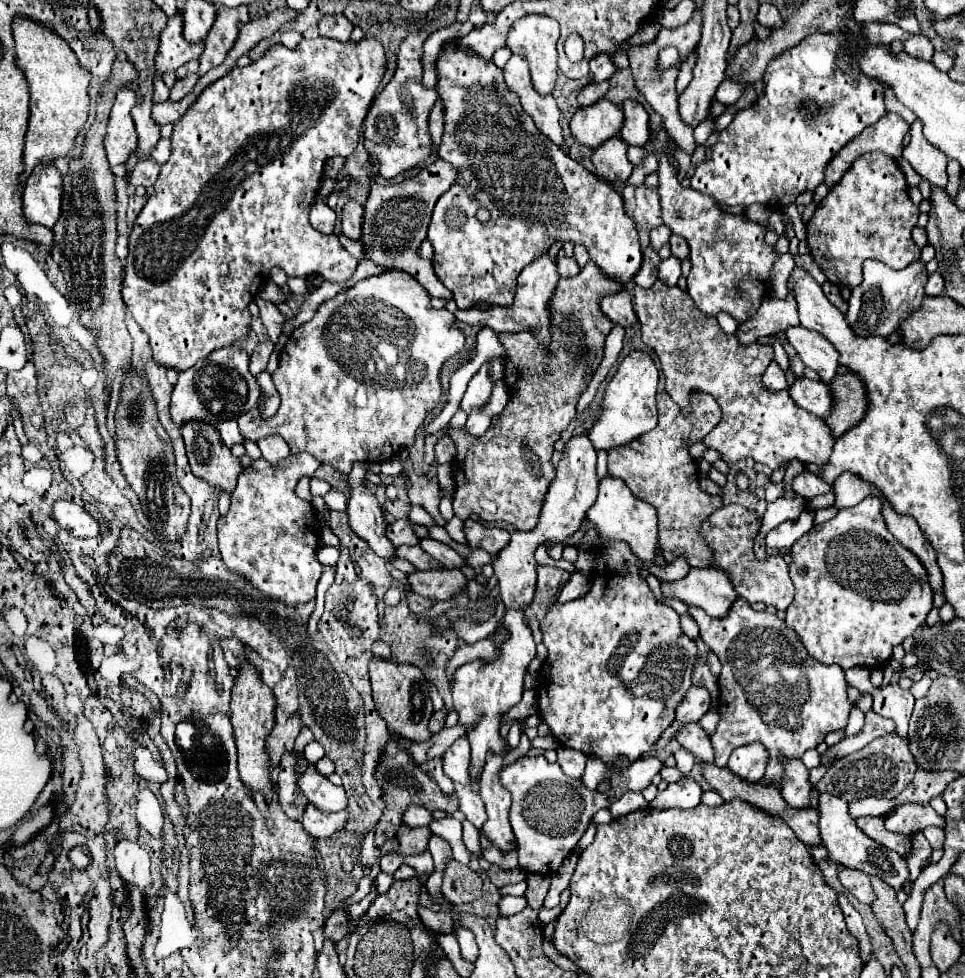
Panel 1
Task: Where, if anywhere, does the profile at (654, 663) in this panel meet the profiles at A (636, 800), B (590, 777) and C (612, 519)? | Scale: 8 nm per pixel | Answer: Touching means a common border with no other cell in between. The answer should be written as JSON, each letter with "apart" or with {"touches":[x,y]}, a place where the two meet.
{"A":"apart","B":{"touches":[599,759]},"C":{"touches":[613,539]}}

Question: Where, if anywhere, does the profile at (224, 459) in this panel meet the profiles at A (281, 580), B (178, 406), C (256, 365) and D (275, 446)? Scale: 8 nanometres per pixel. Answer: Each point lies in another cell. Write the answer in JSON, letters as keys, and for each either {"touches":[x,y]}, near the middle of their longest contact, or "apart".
{"A":{"touches":[237,480]},"B":{"touches":[212,426]},"C":"apart","D":"apart"}

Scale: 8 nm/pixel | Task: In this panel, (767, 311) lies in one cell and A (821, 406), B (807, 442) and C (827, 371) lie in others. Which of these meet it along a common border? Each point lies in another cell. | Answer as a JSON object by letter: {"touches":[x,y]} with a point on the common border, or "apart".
{"A":"apart","B":{"touches":[744,343]},"C":{"touches":[791,326]}}

